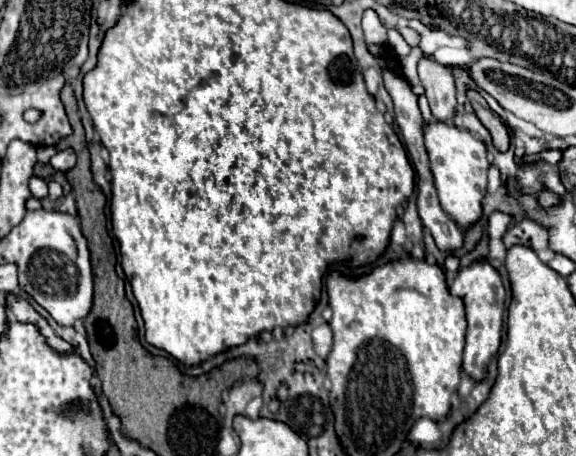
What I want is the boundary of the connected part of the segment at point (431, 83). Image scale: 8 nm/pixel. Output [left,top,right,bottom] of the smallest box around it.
[418,58,456,122]

